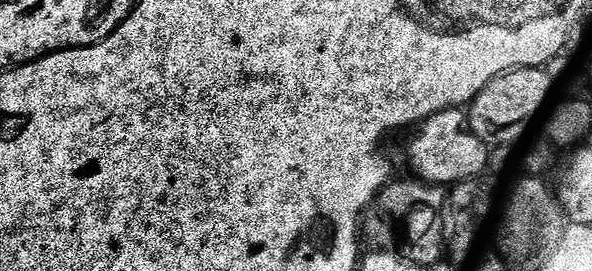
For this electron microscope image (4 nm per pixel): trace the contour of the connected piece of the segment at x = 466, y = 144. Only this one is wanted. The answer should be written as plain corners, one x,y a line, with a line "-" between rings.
459,110
439,111
419,124
416,136
408,143
408,163
417,180
425,184
460,183
481,170
481,140
468,130

